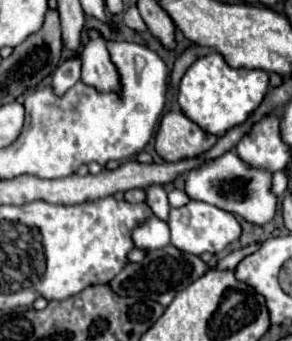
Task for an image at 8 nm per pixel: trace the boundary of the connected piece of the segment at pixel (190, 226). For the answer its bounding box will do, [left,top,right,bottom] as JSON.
[169,201,241,253]

